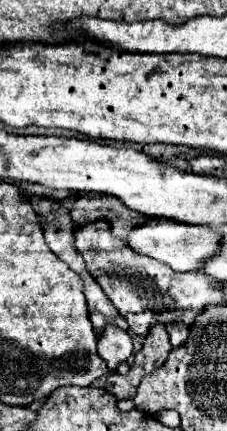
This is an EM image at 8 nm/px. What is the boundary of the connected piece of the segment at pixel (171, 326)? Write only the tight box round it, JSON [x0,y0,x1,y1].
[166,323,190,347]

